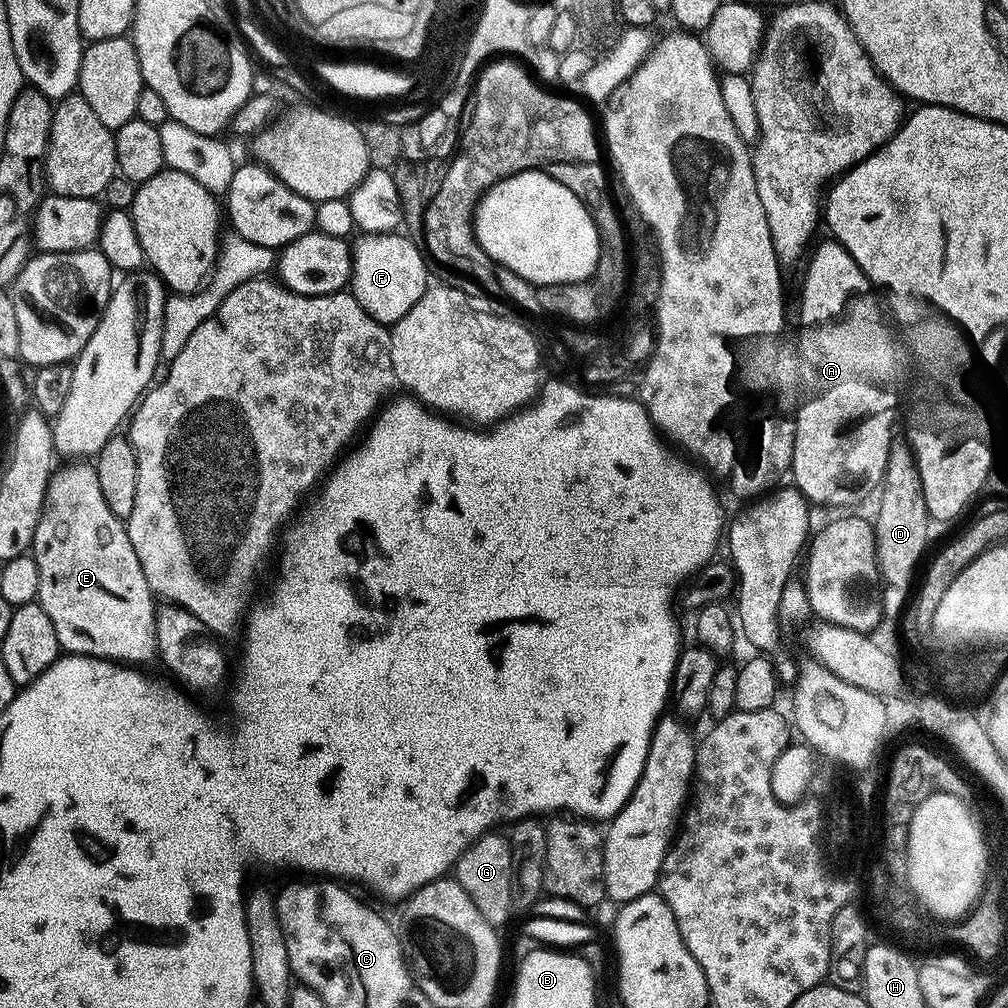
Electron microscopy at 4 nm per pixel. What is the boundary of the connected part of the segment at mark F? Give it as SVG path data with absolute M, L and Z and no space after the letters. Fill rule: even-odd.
M387 232L381 236L361 235L352 249L350 294L379 324L394 326L422 299L430 287L428 264L421 245L401 234ZM421 252L421 253L420 253ZM425 260L425 261L424 261ZM428 263L428 264L427 264Z

